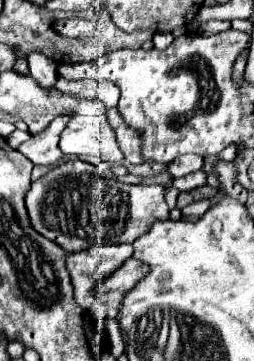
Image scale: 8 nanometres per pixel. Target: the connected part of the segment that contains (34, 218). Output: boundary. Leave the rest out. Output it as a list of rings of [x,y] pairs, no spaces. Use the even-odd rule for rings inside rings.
[[[79,159],[67,161],[33,181],[25,193],[25,207],[33,229],[67,253],[83,251],[93,245],[133,243],[155,219],[169,217],[163,185],[127,185],[115,179],[105,179],[97,175],[93,165]],[[149,213],[163,215],[141,219],[141,215]]]

